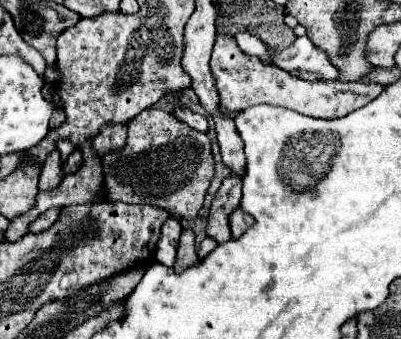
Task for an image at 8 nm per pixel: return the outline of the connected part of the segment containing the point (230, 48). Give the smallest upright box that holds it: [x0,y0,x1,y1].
[211,35,385,119]

